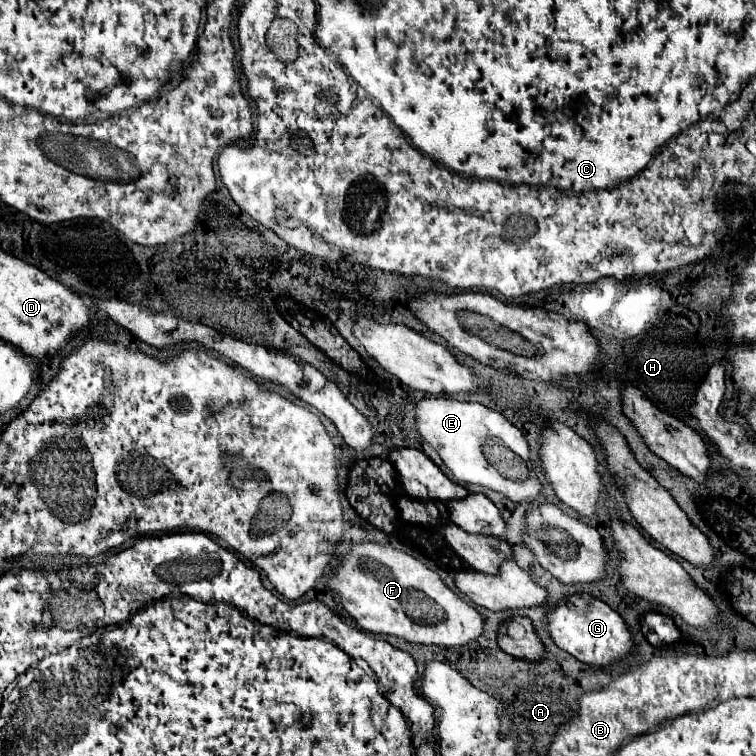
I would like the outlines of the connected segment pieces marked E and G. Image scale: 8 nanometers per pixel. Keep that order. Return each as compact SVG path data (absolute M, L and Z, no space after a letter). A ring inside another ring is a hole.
M423 398L415 404L415 426L419 436L431 444L433 450L439 452L441 460L445 462L445 466L453 472L453 476L459 482L467 482L467 484L479 484L485 488L491 488L495 492L505 494L507 498L511 498L513 502L533 502L537 498L537 494L541 492L541 484L537 480L535 474L529 474L527 480L523 482L513 482L503 478L483 456L481 452L481 444L491 438L497 436L499 440L503 440L505 446L509 446L515 454L519 454L525 462L529 462L529 446L527 440L523 438L521 430L517 430L503 414L479 404L479 402L459 402L459 400L451 400L451 398Z
M587 592L569 594L563 600L559 600L557 606L551 612L547 612L547 620L547 632L553 638L553 642L577 660L593 666L605 666L619 658L625 658L633 648L633 640L623 618L605 602Z

